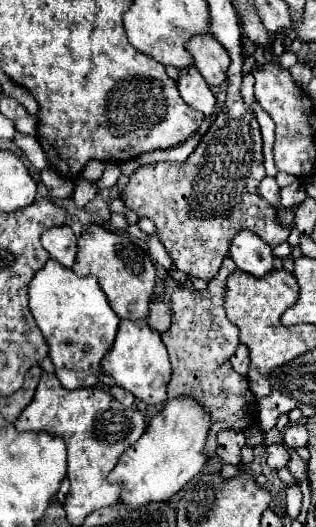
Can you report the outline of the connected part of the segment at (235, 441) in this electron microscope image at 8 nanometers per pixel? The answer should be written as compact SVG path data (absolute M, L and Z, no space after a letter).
M221 430L217 434L217 456L225 462L225 464L233 464L237 466L241 462L241 446L245 444L245 436L243 432L235 432L235 430Z

